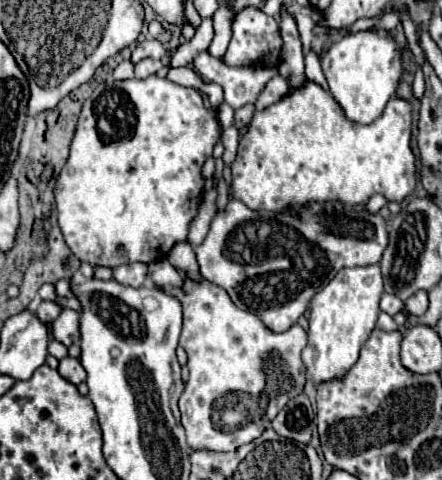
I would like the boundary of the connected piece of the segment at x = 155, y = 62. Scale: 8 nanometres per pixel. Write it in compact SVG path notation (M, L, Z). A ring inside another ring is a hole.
M143 59L143 61L139 61L139 63L135 65L135 77L137 77L137 79L147 79L149 75L157 73L161 67L163 67L163 65L161 65L159 59Z

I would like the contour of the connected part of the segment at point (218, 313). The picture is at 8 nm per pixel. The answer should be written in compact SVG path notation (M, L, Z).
M183 279L185 285L181 289L173 287L167 293L175 295L183 305L179 345L189 357L189 379L179 399L179 409L187 443L195 451L235 451L257 439L279 409L303 391L305 365L301 351L307 345L307 331L293 325L283 333L275 333L257 315L239 309L227 297L227 291L215 283Z

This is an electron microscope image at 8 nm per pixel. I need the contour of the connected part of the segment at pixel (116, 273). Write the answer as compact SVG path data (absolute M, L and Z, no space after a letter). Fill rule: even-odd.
M125 263L113 269L113 279L129 285L129 287L141 287L147 279L147 265L143 263Z

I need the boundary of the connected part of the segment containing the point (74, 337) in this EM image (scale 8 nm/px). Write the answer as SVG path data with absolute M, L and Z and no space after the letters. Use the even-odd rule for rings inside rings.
M63 309L63 313L53 321L51 333L65 347L79 341L79 337L81 337L81 333L79 333L79 313L73 311L73 309Z

